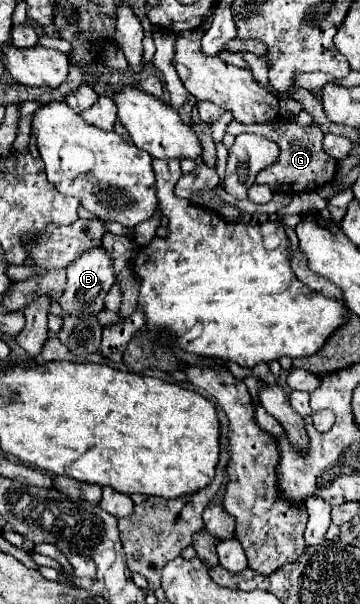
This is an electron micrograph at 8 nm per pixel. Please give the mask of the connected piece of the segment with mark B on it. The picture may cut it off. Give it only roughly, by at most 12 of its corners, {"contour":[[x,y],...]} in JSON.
{"contour":[[104,247],[68,265],[58,339],[78,359],[98,353],[94,315],[114,283]]}

